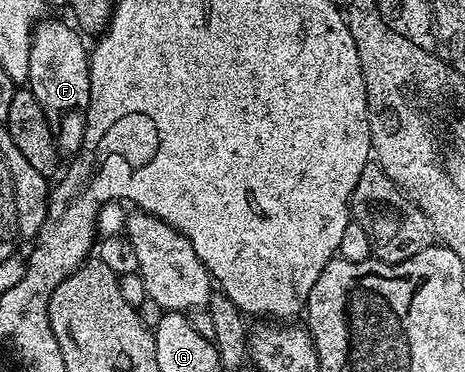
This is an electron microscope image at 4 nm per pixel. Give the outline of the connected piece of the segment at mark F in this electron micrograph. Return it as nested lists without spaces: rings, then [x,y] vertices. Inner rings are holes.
[[[48,19],[37,24],[31,37],[28,90],[42,106],[59,152],[63,156],[73,157],[84,141],[90,104],[90,57],[87,44],[82,44],[83,36],[69,22],[57,23],[54,19]]]

